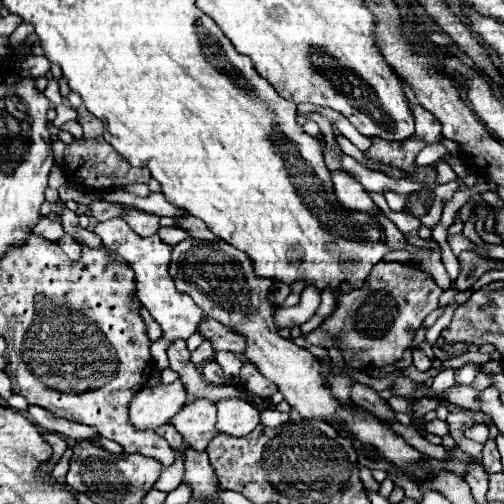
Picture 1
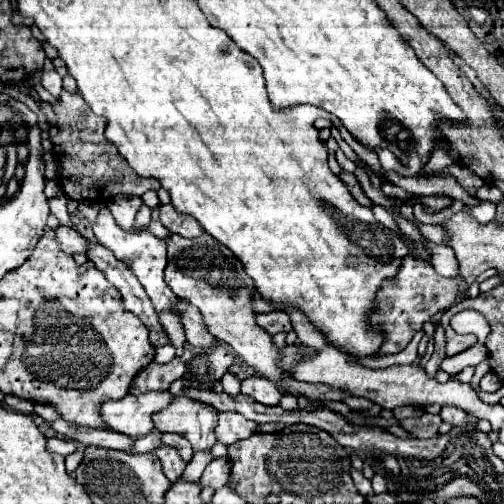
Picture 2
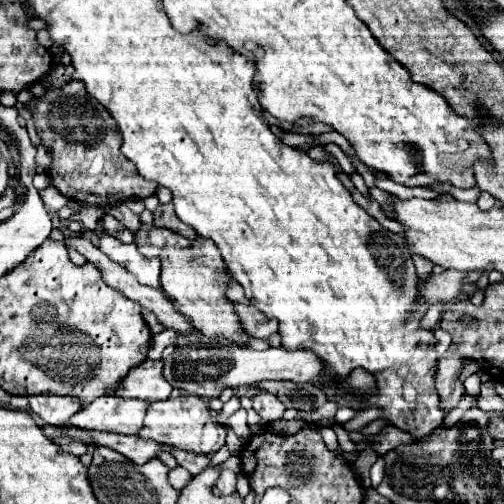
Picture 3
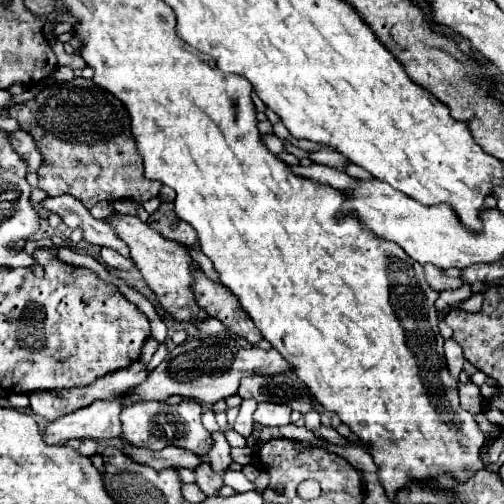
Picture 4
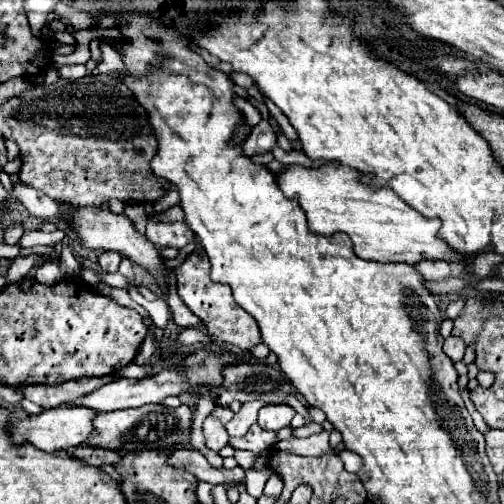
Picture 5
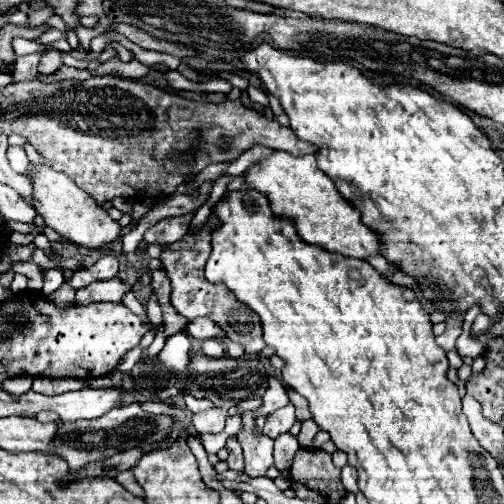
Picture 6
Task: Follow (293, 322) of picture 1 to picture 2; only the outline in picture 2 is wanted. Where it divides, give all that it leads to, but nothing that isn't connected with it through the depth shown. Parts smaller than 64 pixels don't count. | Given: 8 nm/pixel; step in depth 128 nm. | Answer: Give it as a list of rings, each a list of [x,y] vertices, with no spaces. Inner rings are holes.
[[[272,310],[272,312],[266,312],[266,314],[258,314],[258,324],[262,328],[266,328],[268,332],[290,332],[292,330],[292,322],[288,318],[286,312],[280,312],[280,310]]]

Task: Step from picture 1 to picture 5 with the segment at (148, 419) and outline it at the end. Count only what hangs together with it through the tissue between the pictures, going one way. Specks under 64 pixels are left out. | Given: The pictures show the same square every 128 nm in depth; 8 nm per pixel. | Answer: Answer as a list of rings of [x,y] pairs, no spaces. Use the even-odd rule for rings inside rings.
[[[64,406],[64,408],[54,408],[54,410],[44,410],[38,416],[30,416],[30,418],[22,418],[22,420],[14,420],[12,422],[12,436],[14,442],[24,442],[28,440],[30,444],[34,444],[36,448],[44,450],[44,452],[54,452],[54,450],[68,450],[72,446],[84,444],[92,434],[94,434],[94,418],[100,412],[92,410],[92,408],[72,408],[72,406]]]

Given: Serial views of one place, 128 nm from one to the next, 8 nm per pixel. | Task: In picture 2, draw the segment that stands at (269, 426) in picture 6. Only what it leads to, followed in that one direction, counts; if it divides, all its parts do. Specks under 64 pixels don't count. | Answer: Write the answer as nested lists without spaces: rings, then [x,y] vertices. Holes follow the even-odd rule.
[[[248,376],[248,378],[242,380],[242,394],[250,396],[256,402],[266,404],[266,406],[278,404],[280,396],[282,396],[282,392],[278,390],[276,384],[272,384],[270,380],[258,378],[258,376]]]

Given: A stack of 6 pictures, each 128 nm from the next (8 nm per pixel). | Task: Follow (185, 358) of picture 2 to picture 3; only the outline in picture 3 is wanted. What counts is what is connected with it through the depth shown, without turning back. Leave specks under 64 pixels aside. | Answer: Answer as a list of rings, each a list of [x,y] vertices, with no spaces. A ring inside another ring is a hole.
[[[144,360],[138,368],[128,372],[124,384],[116,390],[116,396],[124,398],[142,398],[142,400],[166,400],[172,392],[168,380],[162,374],[162,360]]]

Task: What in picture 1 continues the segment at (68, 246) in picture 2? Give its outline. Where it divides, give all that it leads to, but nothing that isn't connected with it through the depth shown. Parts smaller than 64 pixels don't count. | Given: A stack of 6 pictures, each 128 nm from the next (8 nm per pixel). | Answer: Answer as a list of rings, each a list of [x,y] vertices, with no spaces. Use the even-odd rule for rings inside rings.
[[[40,216],[40,220],[36,222],[36,226],[30,230],[30,234],[48,238],[48,240],[52,240],[52,242],[58,242],[58,240],[62,238],[62,234],[64,234],[64,228],[62,228],[62,224],[52,222],[52,220],[46,218],[46,216]]]

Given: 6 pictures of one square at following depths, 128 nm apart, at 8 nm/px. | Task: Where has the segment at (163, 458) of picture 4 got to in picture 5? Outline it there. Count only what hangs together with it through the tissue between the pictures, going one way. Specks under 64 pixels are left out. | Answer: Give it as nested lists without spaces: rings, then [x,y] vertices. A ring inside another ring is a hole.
[[[178,448],[168,454],[166,460],[174,468],[184,468],[186,472],[192,472],[198,480],[210,482],[210,484],[234,484],[234,482],[244,482],[244,470],[236,466],[234,470],[216,470],[208,464],[208,460],[192,450],[192,448]]]

